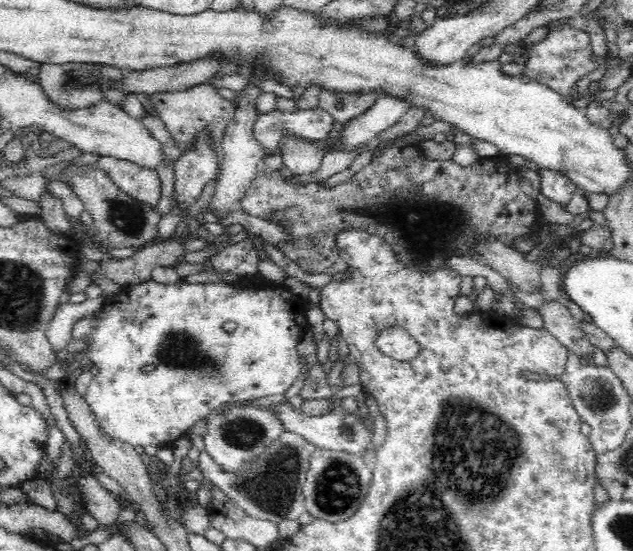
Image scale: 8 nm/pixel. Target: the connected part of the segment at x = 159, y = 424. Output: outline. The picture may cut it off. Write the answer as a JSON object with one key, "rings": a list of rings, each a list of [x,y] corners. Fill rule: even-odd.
{"rings":[[[149,279],[147,282],[140,282],[135,286],[128,285],[121,289],[115,297],[103,300],[104,307],[97,312],[101,315],[92,315],[91,318],[80,320],[73,331],[73,339],[79,340],[86,338],[85,350],[89,357],[90,364],[96,364],[98,374],[93,376],[91,383],[85,393],[85,401],[90,406],[91,411],[95,414],[95,420],[99,422],[101,430],[109,434],[111,439],[119,439],[131,445],[141,445],[145,447],[151,444],[173,445],[177,439],[187,436],[190,429],[201,419],[206,419],[211,410],[226,407],[227,405],[239,405],[241,401],[247,402],[257,400],[262,397],[285,394],[287,390],[297,381],[300,375],[301,363],[299,354],[297,354],[297,344],[305,335],[307,327],[305,300],[299,295],[293,295],[285,286],[269,285],[263,283],[259,287],[245,288],[234,283],[175,283],[174,285],[162,285]],[[225,323],[235,323],[235,331],[225,331]],[[153,363],[154,370],[145,373],[143,366]]]}

